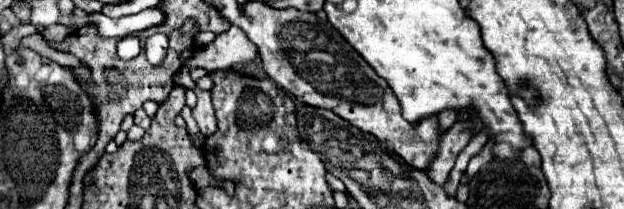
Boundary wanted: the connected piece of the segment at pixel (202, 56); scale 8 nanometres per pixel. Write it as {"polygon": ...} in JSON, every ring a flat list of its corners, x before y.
{"polygon":[[231,26,227,32,217,34,217,38,203,48,203,52,193,54,193,58,187,60,187,66,189,68,199,66,211,72,251,64,257,58,259,58,257,46,243,34,243,30]]}

